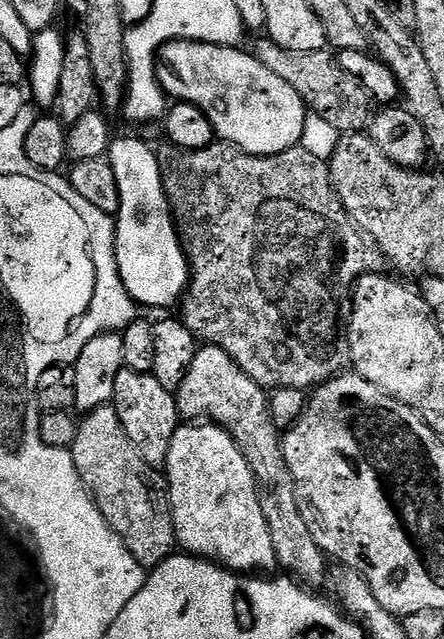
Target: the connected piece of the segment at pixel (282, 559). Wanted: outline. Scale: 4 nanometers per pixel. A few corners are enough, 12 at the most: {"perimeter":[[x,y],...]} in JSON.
{"perimeter":[[201,346],[178,417],[215,424],[257,480],[278,565],[320,589],[327,557],[299,514],[266,389]]}

